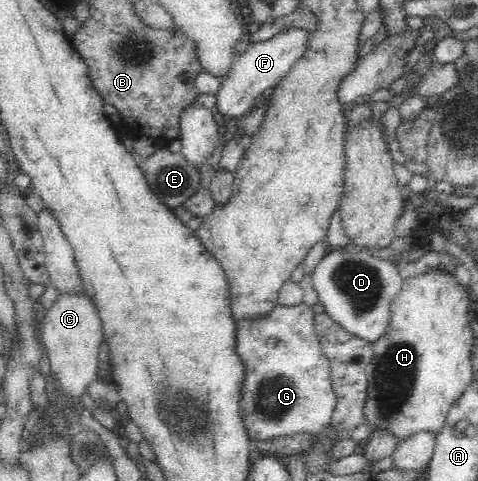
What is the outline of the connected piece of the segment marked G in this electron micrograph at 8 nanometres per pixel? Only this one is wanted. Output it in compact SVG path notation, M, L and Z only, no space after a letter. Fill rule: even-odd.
M305 303L296 306L277 304L264 318L241 320L236 323L236 352L245 364L245 377L241 381L241 414L245 430L251 441L280 438L300 438L302 435L319 437L329 429L337 396L330 380L329 360L323 353L315 331L313 308Z

